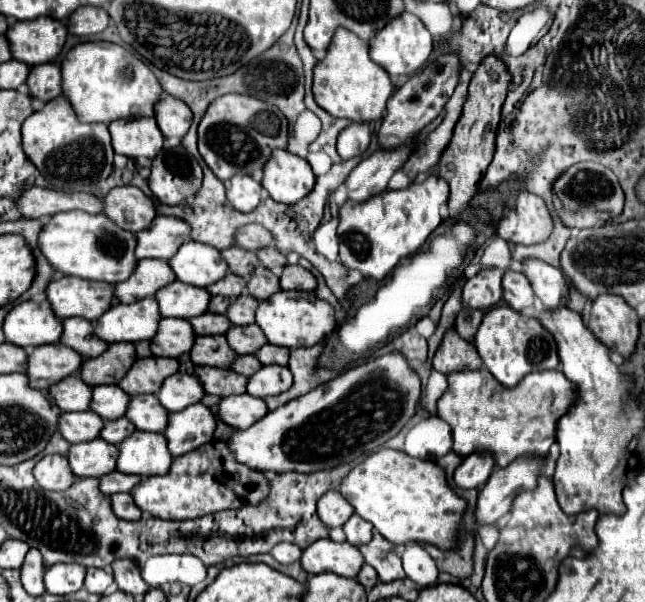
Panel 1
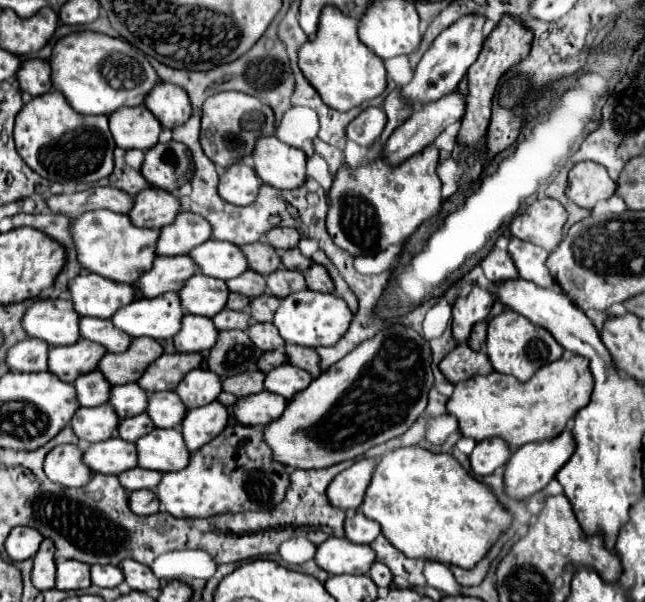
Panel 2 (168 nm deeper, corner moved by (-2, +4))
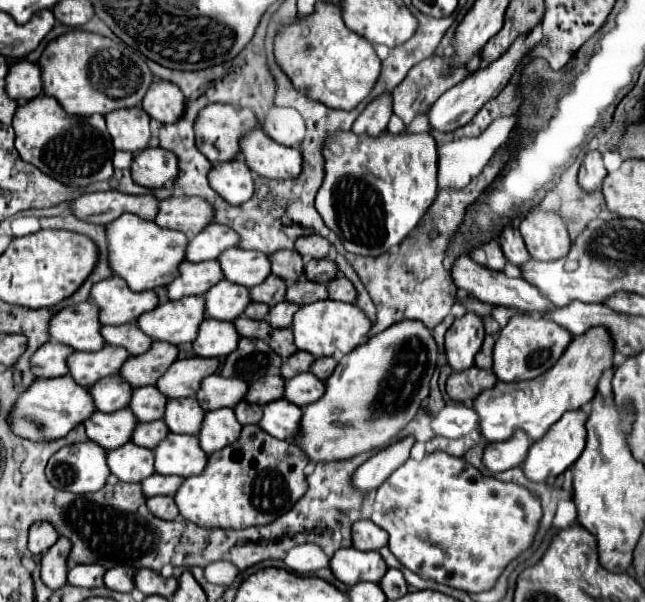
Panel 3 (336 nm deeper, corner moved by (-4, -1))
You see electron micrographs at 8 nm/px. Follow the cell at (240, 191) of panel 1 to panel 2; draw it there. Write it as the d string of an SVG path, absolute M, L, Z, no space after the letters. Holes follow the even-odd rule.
M239 162L227 168L225 176L219 180L219 194L225 202L235 206L249 206L259 194L261 182L255 174L255 168L247 162Z

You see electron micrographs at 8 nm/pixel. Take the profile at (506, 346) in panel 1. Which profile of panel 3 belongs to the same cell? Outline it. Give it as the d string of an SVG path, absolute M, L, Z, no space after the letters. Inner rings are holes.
M515 313L507 325L499 331L493 351L493 373L499 381L527 381L551 369L571 343L571 333L557 323L539 315Z

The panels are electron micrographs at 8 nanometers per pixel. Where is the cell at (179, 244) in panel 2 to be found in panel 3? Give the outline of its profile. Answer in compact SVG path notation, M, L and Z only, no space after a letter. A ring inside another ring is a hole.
M213 223L205 231L201 231L201 235L197 235L189 241L187 261L197 263L197 261L217 259L225 249L237 247L239 241L241 241L241 237L233 229L229 229L227 225Z

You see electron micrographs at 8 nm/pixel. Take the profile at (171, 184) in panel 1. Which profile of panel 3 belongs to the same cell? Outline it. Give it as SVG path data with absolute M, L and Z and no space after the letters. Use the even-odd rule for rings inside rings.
M147 147L133 157L131 177L147 189L163 187L165 181L177 177L177 157L161 147Z

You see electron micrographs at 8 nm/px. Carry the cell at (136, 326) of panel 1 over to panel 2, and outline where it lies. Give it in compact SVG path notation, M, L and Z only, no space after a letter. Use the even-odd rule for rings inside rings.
M165 292L151 300L133 300L115 312L111 322L131 338L149 336L161 340L171 338L175 330L179 330L183 314L183 308L179 308L179 296L175 296L175 292Z

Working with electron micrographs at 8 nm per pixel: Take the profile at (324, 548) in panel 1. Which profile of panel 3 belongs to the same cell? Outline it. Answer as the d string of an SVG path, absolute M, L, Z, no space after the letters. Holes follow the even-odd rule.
M355 547L339 549L329 567L345 585L355 585L359 581L379 583L387 571L387 565L377 551L359 551Z

